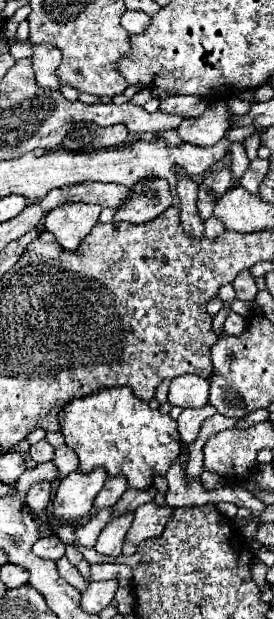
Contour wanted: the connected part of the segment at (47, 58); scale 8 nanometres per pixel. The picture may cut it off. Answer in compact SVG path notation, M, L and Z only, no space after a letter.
M46 44L34 46L32 62L34 62L34 72L36 72L36 84L40 88L60 90L60 80L56 80L56 68L60 64L58 48L52 48Z

